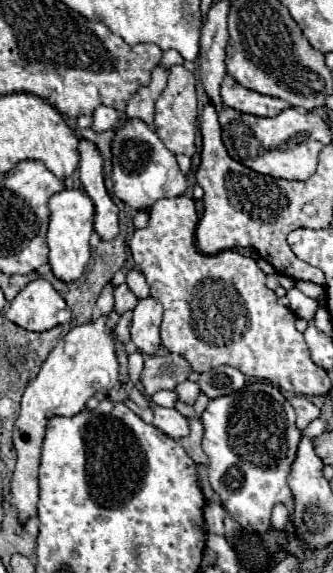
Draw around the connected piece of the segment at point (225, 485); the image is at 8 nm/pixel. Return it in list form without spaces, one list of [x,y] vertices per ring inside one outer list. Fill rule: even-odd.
[[[253,381],[241,391],[211,399],[201,415],[201,421],[205,427],[203,451],[209,457],[209,483],[221,497],[221,505],[243,529],[267,533],[271,529],[271,509],[277,503],[289,505],[293,501],[291,489],[287,487],[287,475],[295,461],[301,431],[295,427],[295,411],[291,403],[271,383]]]

